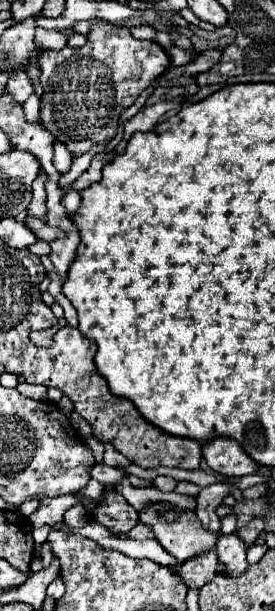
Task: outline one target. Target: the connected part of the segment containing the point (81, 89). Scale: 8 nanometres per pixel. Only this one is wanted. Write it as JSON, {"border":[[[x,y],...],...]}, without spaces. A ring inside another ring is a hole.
{"border":[[[93,19],[91,23],[93,23],[93,31],[87,35],[87,45],[77,47],[77,49],[73,49],[73,47],[63,47],[61,51],[43,51],[43,53],[39,55],[41,87],[43,87],[43,95],[41,95],[41,125],[43,125],[49,133],[53,133],[53,137],[55,137],[57,141],[61,141],[73,157],[79,157],[79,155],[87,153],[87,151],[91,149],[91,145],[95,145],[95,143],[105,145],[107,141],[111,141],[111,139],[117,135],[119,115],[121,115],[127,107],[131,107],[131,105],[135,103],[135,99],[137,99],[157,77],[161,77],[161,75],[167,71],[167,67],[169,67],[169,55],[165,53],[165,49],[163,49],[157,41],[139,41],[139,39],[135,39],[135,37],[129,33],[127,27],[115,27],[115,25],[111,25],[111,23],[103,21],[103,19]]]}

